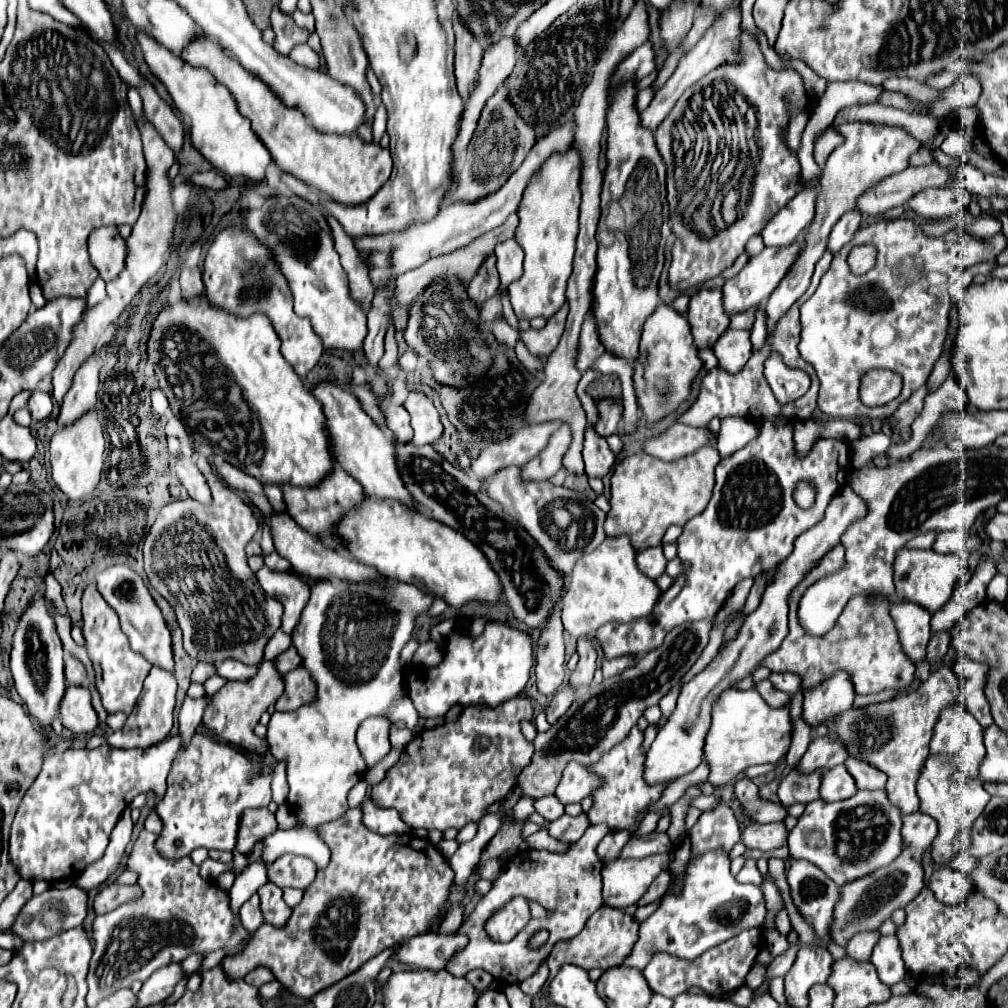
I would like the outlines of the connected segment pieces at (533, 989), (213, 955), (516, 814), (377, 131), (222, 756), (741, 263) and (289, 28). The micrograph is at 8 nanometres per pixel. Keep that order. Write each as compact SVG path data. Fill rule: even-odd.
M543 963L539 969L537 969L537 973L531 977L531 979L525 979L519 987L521 987L521 991L525 993L525 995L537 995L539 991L541 991L541 985L545 983L545 979L547 979L547 965Z
M218 949L217 951L209 953L202 961L199 972L203 971L204 969L211 969L215 967L226 955L227 954L222 949Z
M523 797L515 807L513 807L513 815L511 815L511 821L513 823L521 823L523 819L527 819L527 815L531 815L535 809L533 809L533 799L531 797Z
M379 107L373 119L373 143L379 143L383 135L386 133L386 124L388 117L385 117L385 107Z
M195 733L191 743L183 751L179 751L177 761L167 779L167 793L155 807L155 811L165 821L165 829L161 831L161 853L165 853L165 857L185 857L185 853L191 853L197 847L233 851L237 841L239 815L249 807L265 807L271 801L269 777L253 775L253 765L255 763L247 755L237 751L237 747L221 743L211 735ZM175 839L181 841L179 847L175 847Z
M747 253L739 255L739 257L737 257L737 261L735 261L735 263L733 263L733 265L729 267L729 269L725 269L725 271L721 273L721 277L723 277L723 279L729 279L729 277L735 277L735 275L737 275L737 273L739 273L739 271L741 271L741 269L745 267L747 259L749 259L749 255L747 255Z
M275 9L271 13L271 23L273 23L273 31L275 31L275 49L285 55L289 55L295 45L307 43L309 35L311 35L309 29L297 27L295 21L291 17L283 15L279 9Z

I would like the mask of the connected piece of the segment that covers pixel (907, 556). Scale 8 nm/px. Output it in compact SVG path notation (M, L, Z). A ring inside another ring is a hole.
M901 549L893 561L893 579L897 587L897 595L913 601L917 605L925 605L929 613L935 613L949 601L957 579L963 575L963 569L959 565L959 557L949 553L937 553L933 549Z

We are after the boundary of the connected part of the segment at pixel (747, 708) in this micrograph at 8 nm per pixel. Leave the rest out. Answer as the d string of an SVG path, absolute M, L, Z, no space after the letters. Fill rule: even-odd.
M725 689L713 703L711 727L705 737L705 761L709 765L709 783L723 787L739 777L747 767L759 763L777 763L789 749L791 717L789 707L773 709L755 691Z

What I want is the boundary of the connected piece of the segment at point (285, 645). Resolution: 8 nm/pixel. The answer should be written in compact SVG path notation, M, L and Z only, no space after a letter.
M277 629L277 633L273 633L271 641L265 645L263 659L267 659L267 661L275 659L279 653L283 653L285 649L289 649L289 645L291 645L291 637L287 633L283 633L281 629Z

